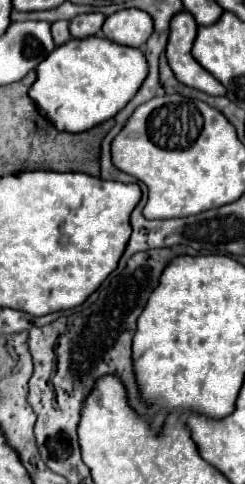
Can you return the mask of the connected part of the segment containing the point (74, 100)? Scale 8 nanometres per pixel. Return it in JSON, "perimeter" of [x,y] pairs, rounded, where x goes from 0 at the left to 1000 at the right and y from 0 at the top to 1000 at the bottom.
{"perimeter":[[[404,74],[339,83],[306,79],[233,95],[208,116],[159,132],[151,165],[127,178],[118,198],[233,269],[347,273],[469,244],[469,236],[559,194],[600,153],[608,132],[567,99],[494,95]]]}

